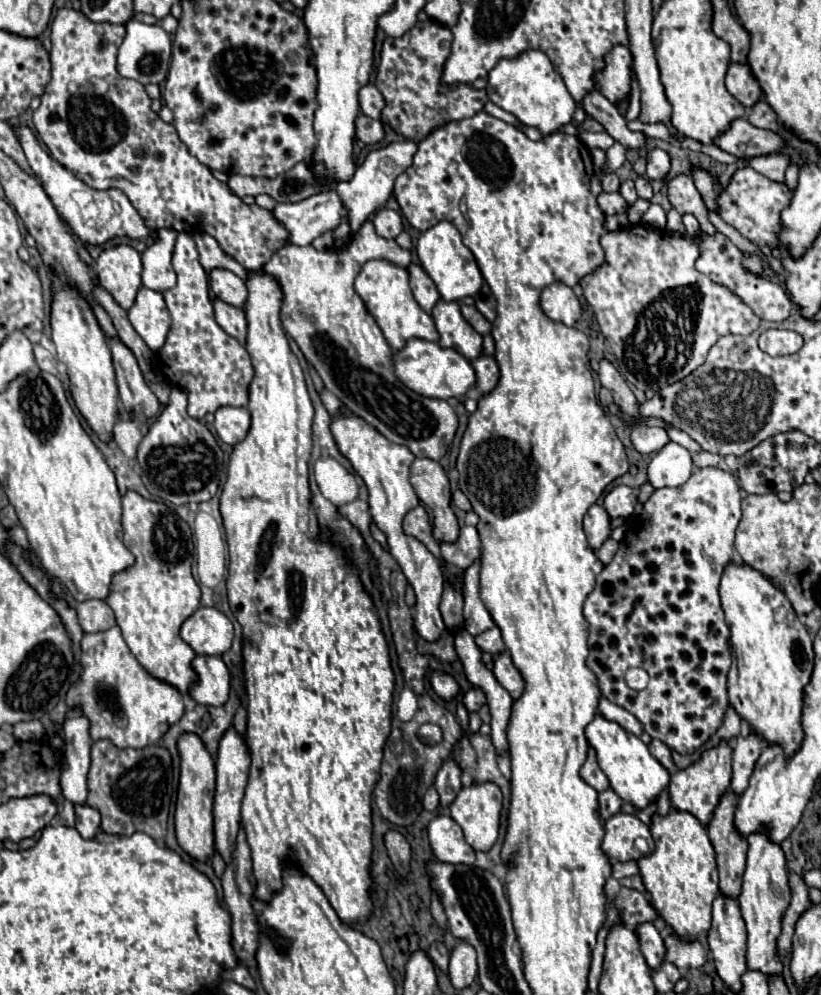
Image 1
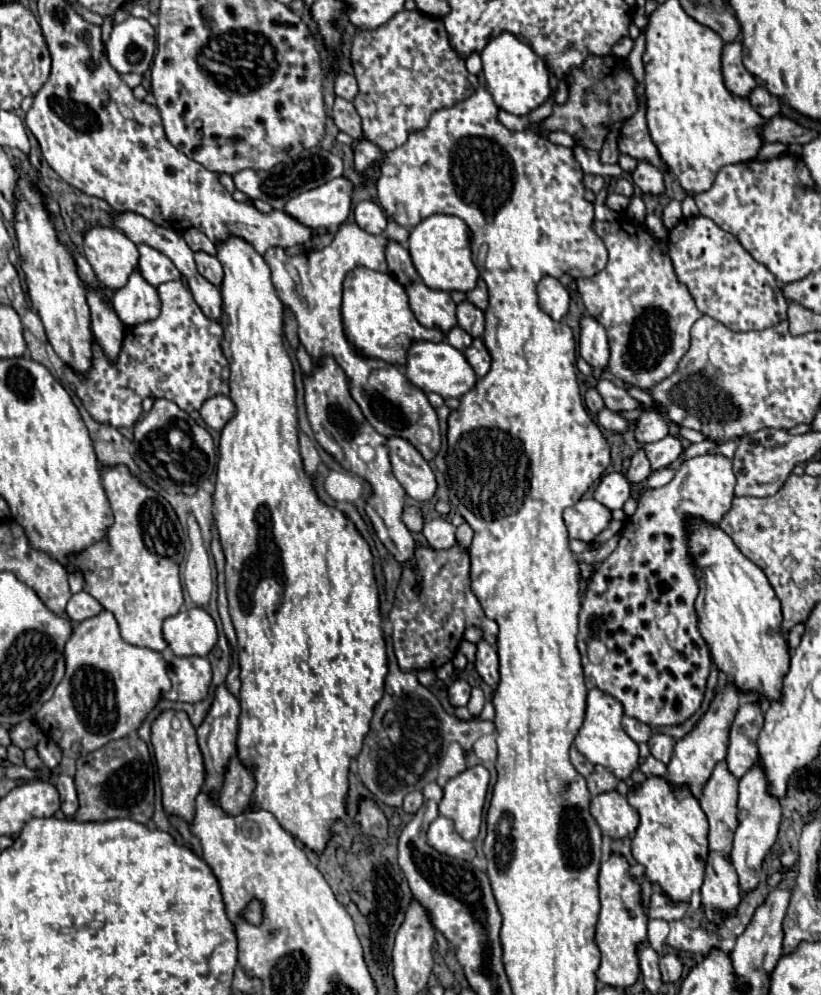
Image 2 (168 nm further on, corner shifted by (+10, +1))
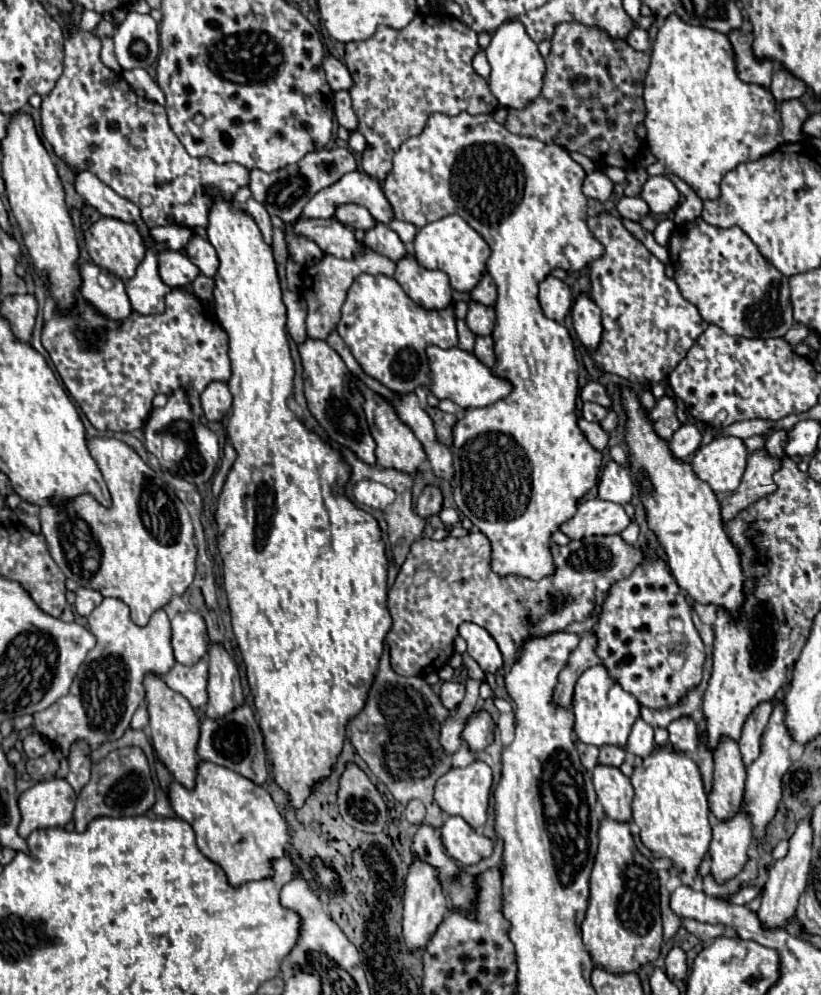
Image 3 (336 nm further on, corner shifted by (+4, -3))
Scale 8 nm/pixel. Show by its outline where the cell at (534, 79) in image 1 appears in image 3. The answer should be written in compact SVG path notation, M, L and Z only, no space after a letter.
M510 21L498 27L498 31L494 31L492 41L486 49L486 57L492 67L490 81L488 81L490 91L498 99L500 105L508 109L524 109L528 103L532 103L542 93L544 73L546 73L544 57L540 55L538 45L526 35L522 23Z

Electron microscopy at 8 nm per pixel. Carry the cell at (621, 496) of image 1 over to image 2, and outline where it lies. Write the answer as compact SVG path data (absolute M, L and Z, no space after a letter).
M618 471L606 473L594 491L594 499L612 511L622 509L622 505L626 503L628 497L630 497L630 485L628 485L626 477Z

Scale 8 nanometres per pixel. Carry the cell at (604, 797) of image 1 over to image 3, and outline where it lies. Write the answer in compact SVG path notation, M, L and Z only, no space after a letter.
M602 747L598 763L600 765L610 765L610 767L620 767L624 763L626 751L618 751L616 747Z

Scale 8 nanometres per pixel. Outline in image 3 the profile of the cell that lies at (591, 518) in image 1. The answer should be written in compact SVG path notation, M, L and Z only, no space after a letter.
M586 499L578 505L576 515L562 525L562 533L570 539L584 539L592 535L618 535L630 525L630 519L622 505L602 501L602 499Z

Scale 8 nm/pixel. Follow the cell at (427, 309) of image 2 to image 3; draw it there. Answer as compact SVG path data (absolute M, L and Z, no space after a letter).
M412 255L396 263L394 279L402 285L406 295L424 309L442 311L452 303L452 287L444 271L426 271Z

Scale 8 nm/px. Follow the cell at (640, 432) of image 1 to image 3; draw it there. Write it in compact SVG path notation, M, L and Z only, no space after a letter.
M664 395L664 397L656 403L654 411L650 413L650 419L652 419L652 423L654 423L654 431L656 431L656 435L662 437L662 439L670 439L670 435L674 435L676 429L680 427L680 421L678 421L676 415L674 415L674 409L676 409L674 399L668 397L668 395Z

